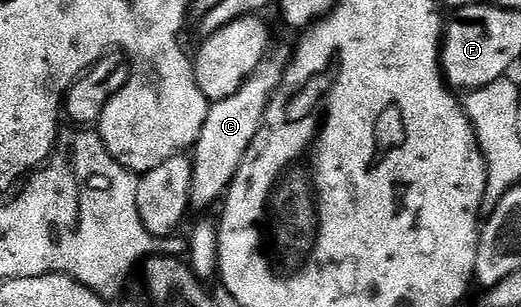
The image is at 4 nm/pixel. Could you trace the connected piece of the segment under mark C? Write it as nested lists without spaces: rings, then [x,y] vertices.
[[[275,52],[267,56],[265,61],[244,84],[223,101],[215,101],[208,111],[208,119],[204,119],[204,127],[200,131],[198,141],[192,147],[192,187],[190,188],[190,209],[206,209],[209,205],[217,206],[225,198],[226,190],[234,181],[236,171],[262,126],[270,99],[277,91],[286,72],[287,54]]]

